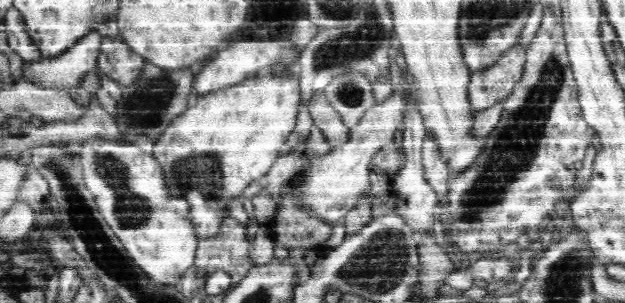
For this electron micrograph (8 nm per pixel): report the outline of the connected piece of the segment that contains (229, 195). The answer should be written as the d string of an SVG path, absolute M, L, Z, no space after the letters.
M254 75L242 83L197 96L191 105L162 132L154 145L154 157L164 169L166 184L176 197L184 197L190 203L190 215L198 233L198 239L214 237L220 231L222 219L228 215L228 199L238 199L238 193L252 181L266 175L278 157L287 152L286 141L296 127L296 115L300 105L298 77L279 75Z

